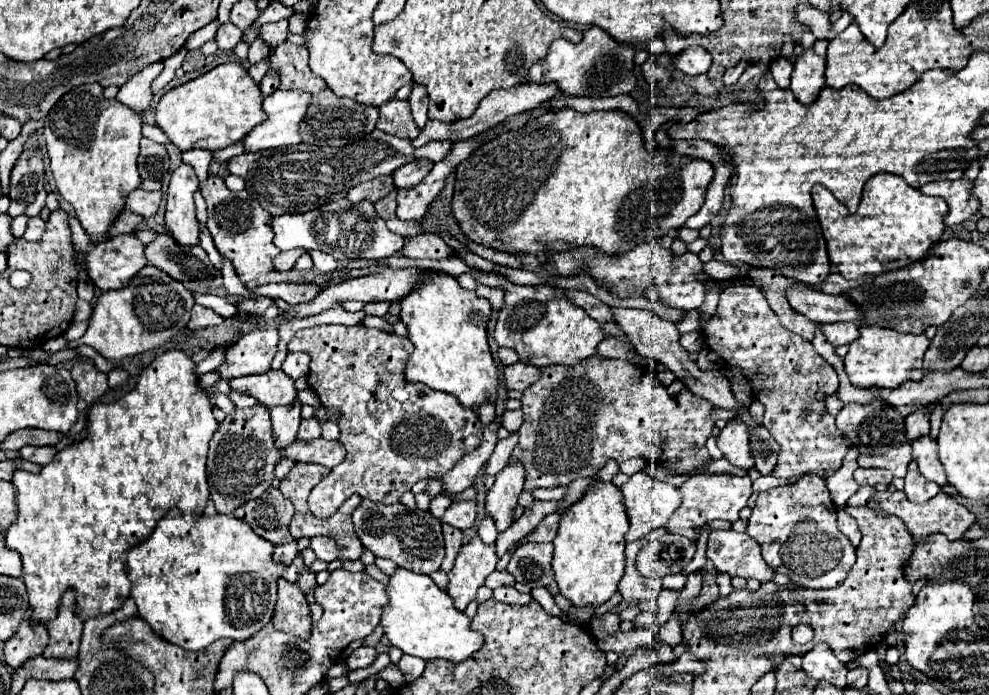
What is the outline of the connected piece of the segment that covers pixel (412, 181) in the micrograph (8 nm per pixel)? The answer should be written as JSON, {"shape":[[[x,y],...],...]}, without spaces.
{"shape":[[[412,160],[412,162],[404,164],[396,172],[392,172],[394,186],[396,188],[414,188],[416,184],[420,184],[420,180],[424,180],[424,176],[432,170],[432,166],[434,164],[430,160]]]}

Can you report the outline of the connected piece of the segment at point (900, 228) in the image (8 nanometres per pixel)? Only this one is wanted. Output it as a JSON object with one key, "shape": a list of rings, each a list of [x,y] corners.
{"shape":[[[896,174],[872,176],[864,186],[856,214],[848,214],[848,208],[844,208],[844,204],[840,204],[832,192],[824,190],[822,186],[816,186],[812,196],[828,244],[830,264],[834,272],[848,280],[864,274],[882,274],[888,270],[906,268],[918,260],[924,260],[926,252],[942,236],[944,216],[948,212],[944,200],[922,194]]]}

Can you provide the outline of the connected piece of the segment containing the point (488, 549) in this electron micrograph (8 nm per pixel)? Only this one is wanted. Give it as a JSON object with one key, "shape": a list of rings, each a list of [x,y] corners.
{"shape":[[[478,536],[460,548],[456,564],[448,574],[448,594],[454,598],[458,610],[466,610],[476,598],[478,588],[484,586],[488,574],[494,572],[496,562],[496,546],[484,544]]]}

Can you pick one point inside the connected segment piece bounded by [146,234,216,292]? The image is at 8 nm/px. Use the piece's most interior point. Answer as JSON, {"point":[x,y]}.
{"point":[191,266]}

